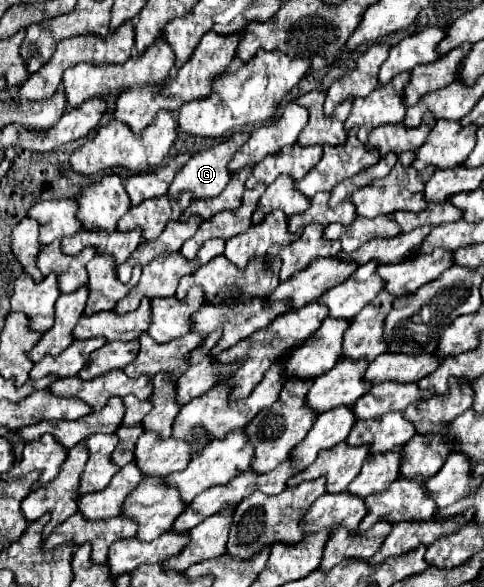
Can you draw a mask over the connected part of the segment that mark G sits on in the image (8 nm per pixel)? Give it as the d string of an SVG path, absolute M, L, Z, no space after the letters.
M223 142L195 154L171 182L169 196L173 200L179 200L185 190L193 192L193 198L217 196L231 178L227 170L231 158L231 142Z

